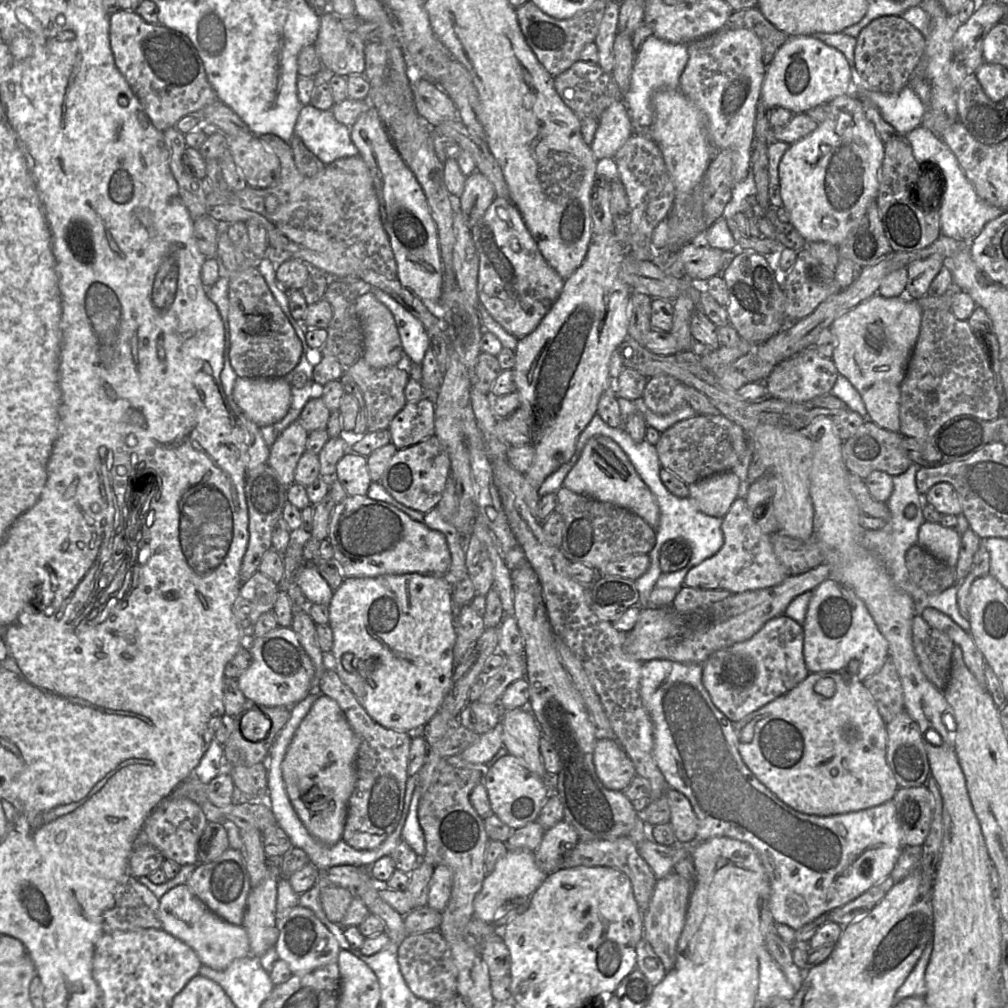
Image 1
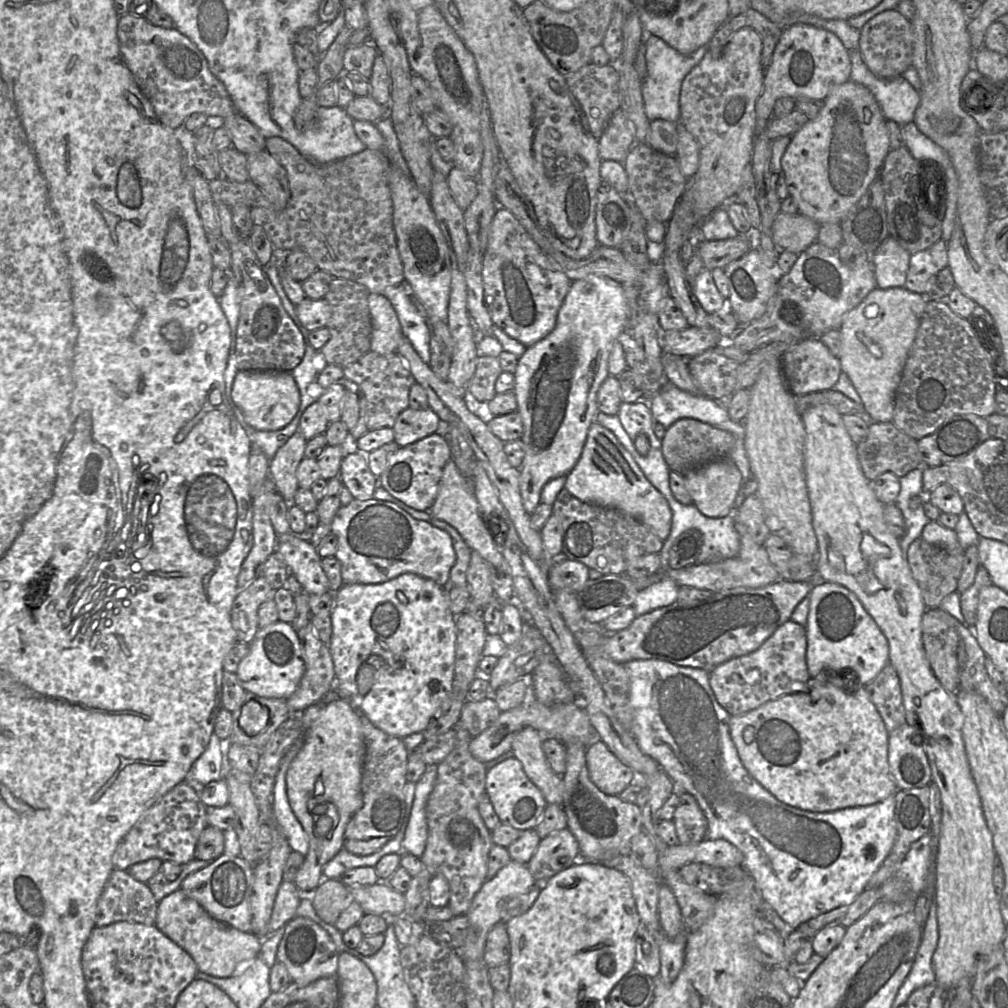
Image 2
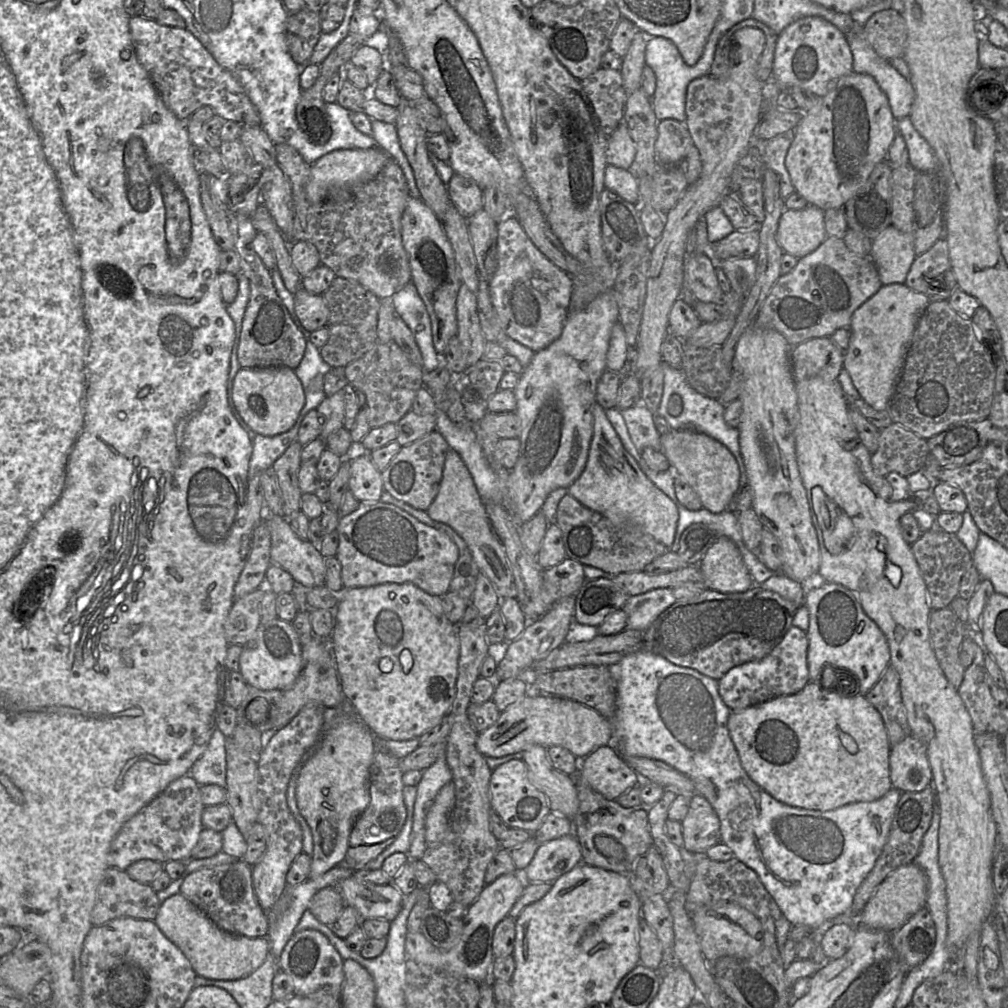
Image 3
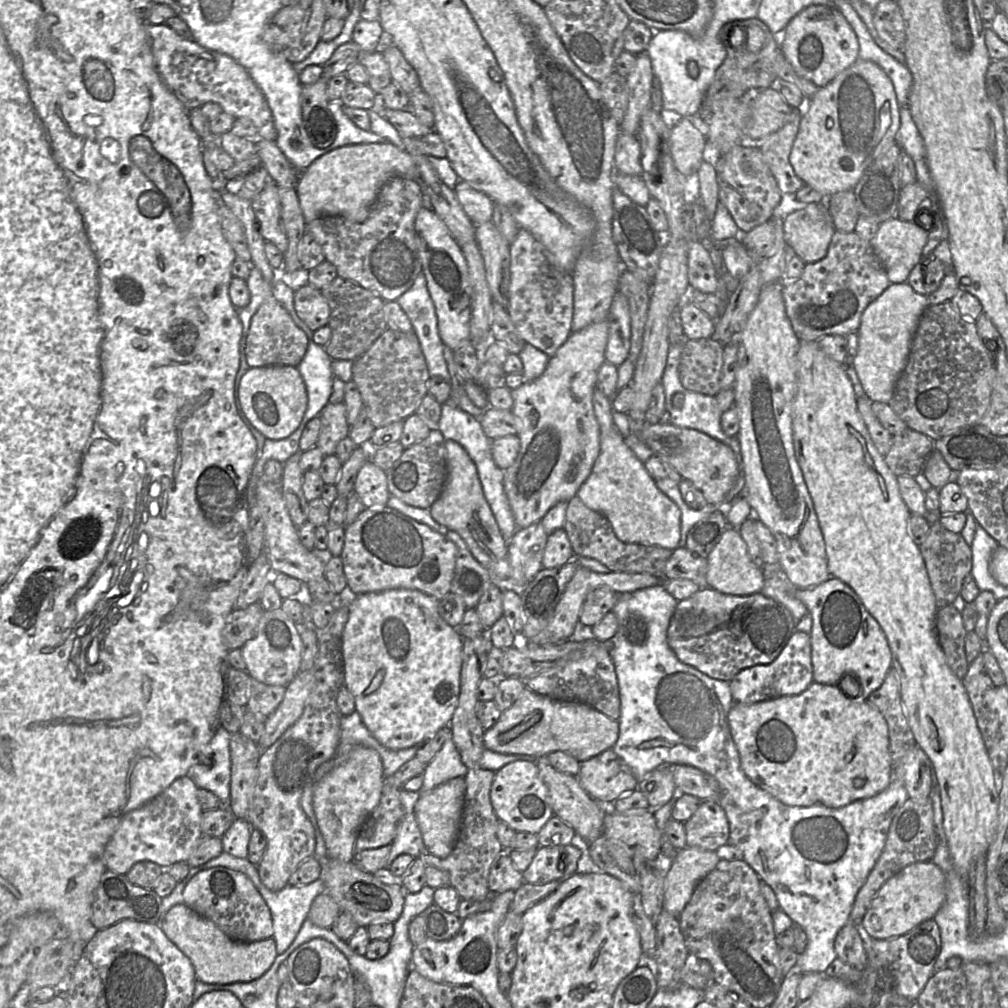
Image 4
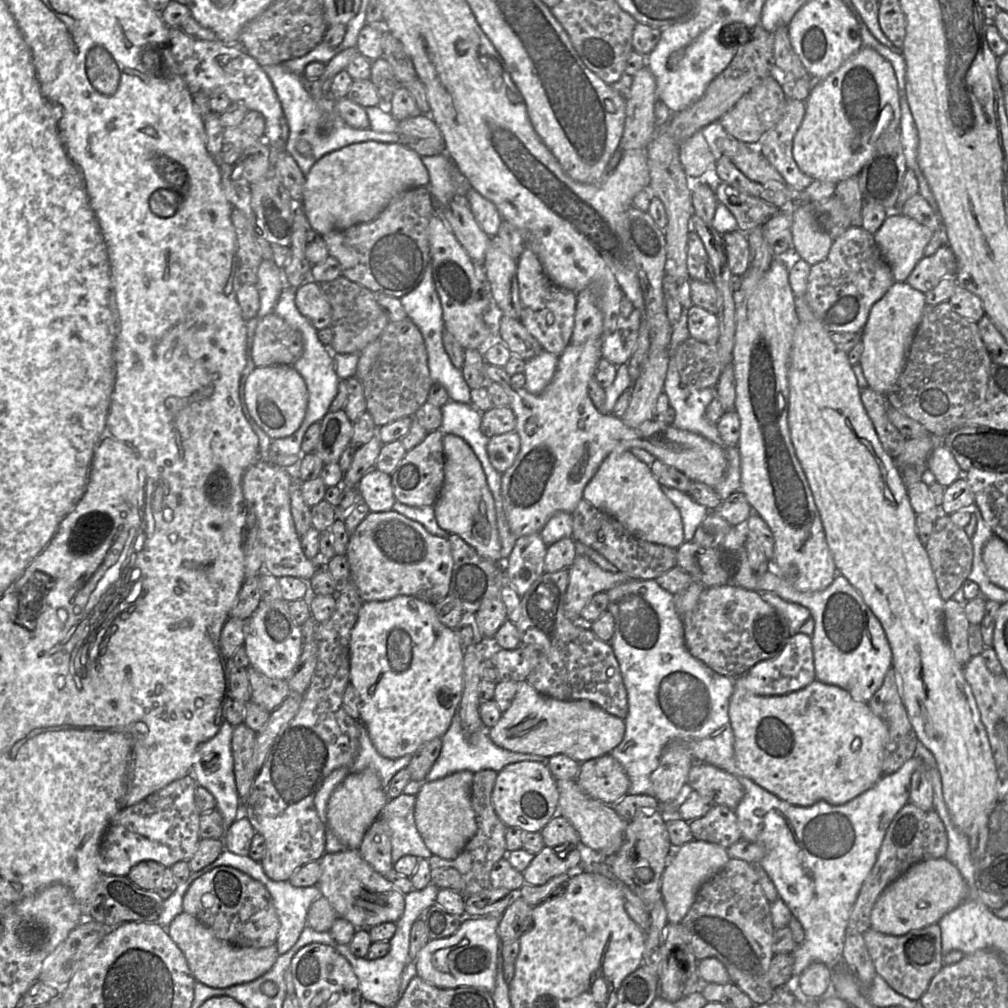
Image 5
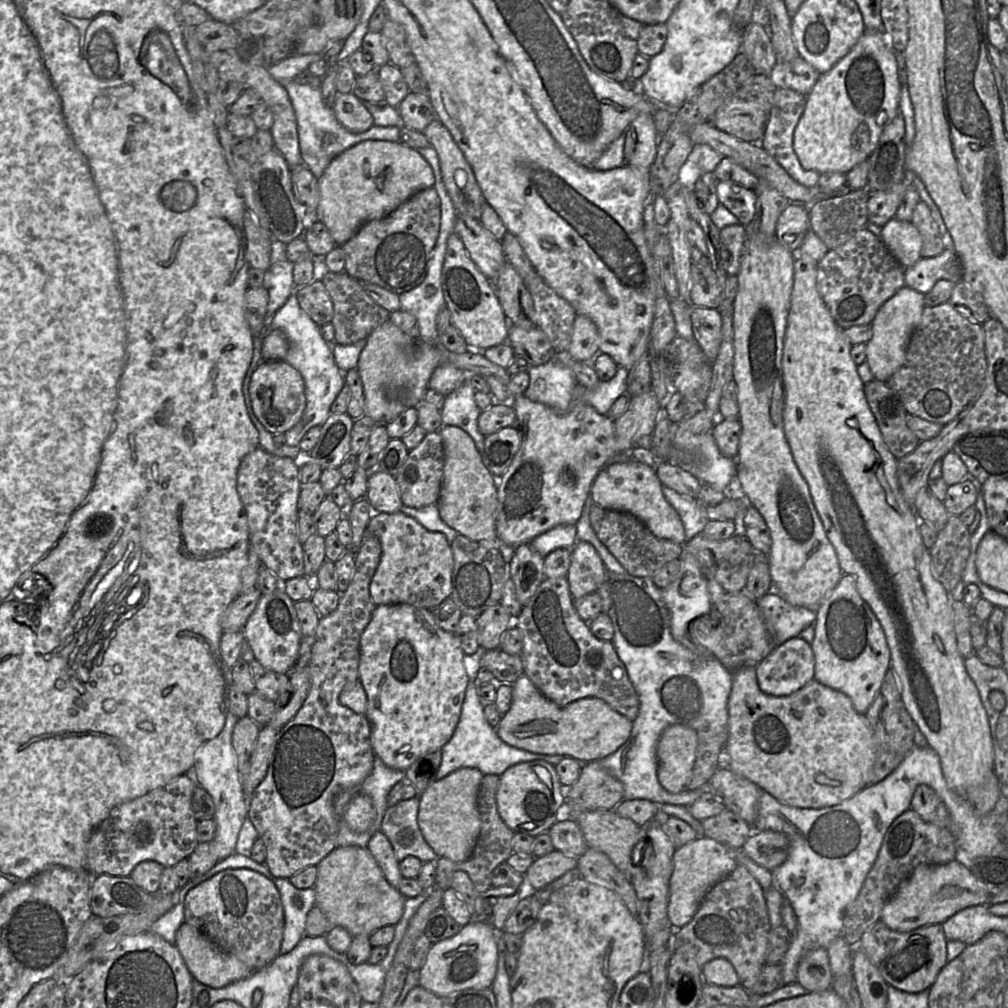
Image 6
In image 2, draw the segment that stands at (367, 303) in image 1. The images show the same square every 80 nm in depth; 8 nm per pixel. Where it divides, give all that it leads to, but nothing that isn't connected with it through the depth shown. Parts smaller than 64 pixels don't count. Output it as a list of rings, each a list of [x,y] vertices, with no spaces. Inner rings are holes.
[[[370,293],[368,302],[372,318],[371,351],[382,355],[397,353],[403,332],[394,307],[378,293]]]

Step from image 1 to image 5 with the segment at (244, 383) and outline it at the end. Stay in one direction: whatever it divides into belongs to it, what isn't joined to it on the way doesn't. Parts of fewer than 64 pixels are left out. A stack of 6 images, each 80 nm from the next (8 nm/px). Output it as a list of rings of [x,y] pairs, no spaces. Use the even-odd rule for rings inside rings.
[[[289,365],[255,367],[244,386],[246,408],[255,423],[271,438],[294,434],[303,422],[308,405],[308,390],[303,377]]]

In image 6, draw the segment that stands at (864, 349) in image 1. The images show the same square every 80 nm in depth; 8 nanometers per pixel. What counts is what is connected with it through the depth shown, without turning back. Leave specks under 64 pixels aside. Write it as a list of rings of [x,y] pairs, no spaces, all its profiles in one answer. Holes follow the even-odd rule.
[[[904,286],[878,310],[871,323],[872,338],[866,343],[866,362],[875,380],[886,382],[905,362],[910,338],[925,308],[924,299],[924,294]]]

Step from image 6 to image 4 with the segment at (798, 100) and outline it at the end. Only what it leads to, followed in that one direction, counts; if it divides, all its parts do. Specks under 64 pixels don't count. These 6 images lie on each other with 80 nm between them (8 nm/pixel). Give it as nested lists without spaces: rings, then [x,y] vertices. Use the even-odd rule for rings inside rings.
[[[794,109],[789,121],[782,128],[761,140],[760,150],[779,189],[785,194],[795,194],[805,186],[789,161],[801,117],[802,112]]]

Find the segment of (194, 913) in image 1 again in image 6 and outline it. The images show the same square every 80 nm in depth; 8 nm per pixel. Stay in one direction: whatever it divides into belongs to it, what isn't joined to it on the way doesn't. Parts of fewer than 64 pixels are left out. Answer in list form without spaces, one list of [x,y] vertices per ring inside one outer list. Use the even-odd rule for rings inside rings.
[[[183,922],[177,930],[174,944],[192,977],[211,988],[222,988],[233,982],[245,979],[257,971],[245,965],[235,956],[220,949],[201,930],[187,922]]]

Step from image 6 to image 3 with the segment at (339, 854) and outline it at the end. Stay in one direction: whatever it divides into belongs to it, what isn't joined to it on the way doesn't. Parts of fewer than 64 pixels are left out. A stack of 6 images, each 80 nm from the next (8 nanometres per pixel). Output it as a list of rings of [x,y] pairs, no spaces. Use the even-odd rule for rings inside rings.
[[[352,875],[341,881],[338,888],[346,906],[353,907],[361,920],[382,918],[392,921],[403,907],[404,896],[392,883],[379,885]]]

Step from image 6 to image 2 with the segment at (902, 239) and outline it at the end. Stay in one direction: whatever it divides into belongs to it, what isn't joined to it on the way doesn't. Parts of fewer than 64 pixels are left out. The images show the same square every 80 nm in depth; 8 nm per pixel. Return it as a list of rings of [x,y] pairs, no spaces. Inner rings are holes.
[[[888,235],[870,257],[877,287],[880,289],[902,288],[906,282],[910,257],[911,254]]]

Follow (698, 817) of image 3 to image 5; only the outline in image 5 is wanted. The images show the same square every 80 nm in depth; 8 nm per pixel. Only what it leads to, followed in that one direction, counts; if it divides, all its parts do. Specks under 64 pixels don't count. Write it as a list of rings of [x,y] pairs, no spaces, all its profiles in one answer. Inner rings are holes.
[[[714,805],[703,817],[689,822],[693,839],[714,843],[728,849],[742,839],[734,810]]]

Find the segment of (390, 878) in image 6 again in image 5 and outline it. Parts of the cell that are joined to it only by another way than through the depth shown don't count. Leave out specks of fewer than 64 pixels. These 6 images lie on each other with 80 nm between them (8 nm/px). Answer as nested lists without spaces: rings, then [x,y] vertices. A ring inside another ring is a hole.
[[[380,816],[367,830],[357,850],[376,872],[386,875],[393,870],[391,830]]]

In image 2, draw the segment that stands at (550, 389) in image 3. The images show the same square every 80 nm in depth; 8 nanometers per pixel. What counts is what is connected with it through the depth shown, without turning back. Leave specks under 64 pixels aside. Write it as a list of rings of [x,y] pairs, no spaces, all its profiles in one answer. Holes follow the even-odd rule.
[[[599,276],[573,281],[557,315],[555,328],[542,340],[527,347],[518,358],[514,372],[517,411],[523,423],[521,441],[525,457],[519,468],[519,487],[525,511],[532,514],[540,503],[544,485],[553,478],[566,476],[577,464],[591,424],[598,415],[597,393],[609,376],[608,360],[614,342],[625,339],[630,308],[622,284]]]

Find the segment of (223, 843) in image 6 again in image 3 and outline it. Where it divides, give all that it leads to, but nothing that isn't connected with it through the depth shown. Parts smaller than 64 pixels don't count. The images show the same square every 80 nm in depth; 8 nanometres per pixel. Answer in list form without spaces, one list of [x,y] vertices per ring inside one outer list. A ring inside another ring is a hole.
[[[216,727],[207,748],[189,772],[200,786],[217,784],[226,788],[226,743],[227,737]]]

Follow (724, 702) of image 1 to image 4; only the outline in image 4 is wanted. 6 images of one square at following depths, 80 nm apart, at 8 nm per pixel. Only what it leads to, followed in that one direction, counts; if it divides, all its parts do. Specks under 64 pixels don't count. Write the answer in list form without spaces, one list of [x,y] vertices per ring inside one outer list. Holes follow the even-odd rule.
[[[795,631],[772,663],[746,668],[740,671],[729,683],[734,702],[740,704],[753,704],[802,693],[813,683],[810,635]]]

